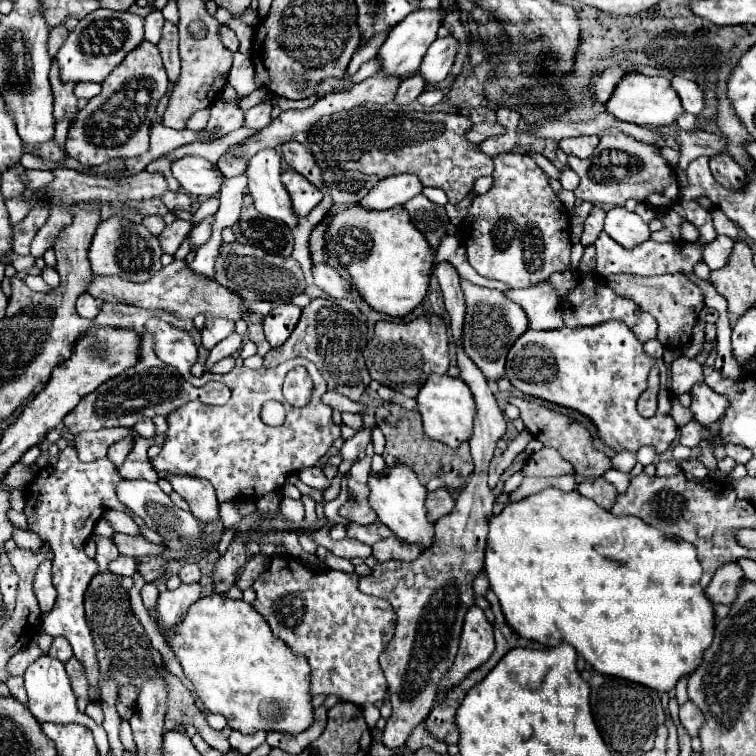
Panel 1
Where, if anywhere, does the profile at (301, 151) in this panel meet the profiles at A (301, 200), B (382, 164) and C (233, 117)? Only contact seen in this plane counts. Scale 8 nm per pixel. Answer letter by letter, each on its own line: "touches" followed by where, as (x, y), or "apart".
A: touches (305, 178)
B: touches (311, 152)
C: apart

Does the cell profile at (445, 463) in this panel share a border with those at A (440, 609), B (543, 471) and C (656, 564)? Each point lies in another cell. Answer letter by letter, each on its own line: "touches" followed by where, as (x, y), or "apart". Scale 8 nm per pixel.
A: touches (472, 462)
B: apart
C: apart

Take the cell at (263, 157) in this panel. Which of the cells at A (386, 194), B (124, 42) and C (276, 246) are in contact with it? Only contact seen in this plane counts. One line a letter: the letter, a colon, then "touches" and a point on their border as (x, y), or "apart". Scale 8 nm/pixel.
A: apart
B: apart
C: touches (267, 216)

